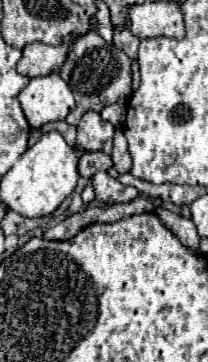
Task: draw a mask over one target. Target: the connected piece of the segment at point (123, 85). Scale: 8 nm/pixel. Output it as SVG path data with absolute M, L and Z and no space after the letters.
M91 31L73 43L59 73L71 87L77 101L77 107L65 119L69 125L77 125L87 111L101 111L103 107L131 95L131 59L113 43L107 43L97 31Z

